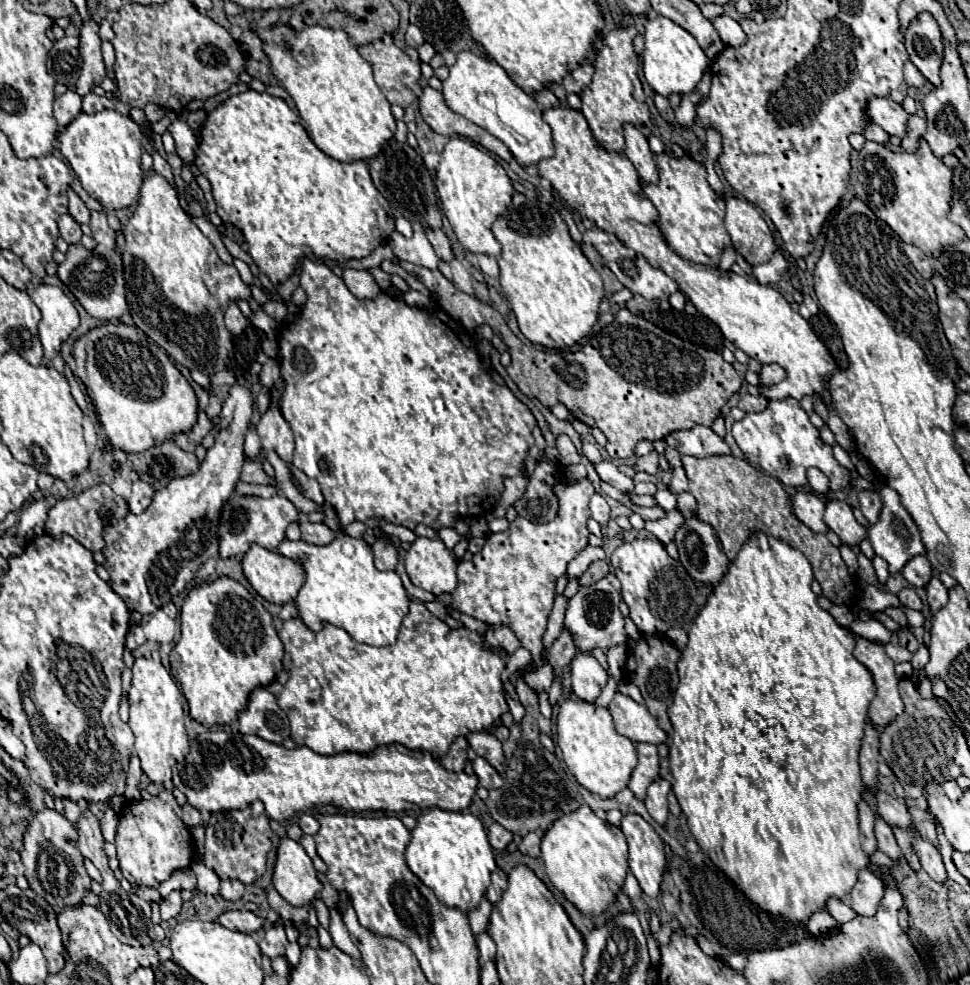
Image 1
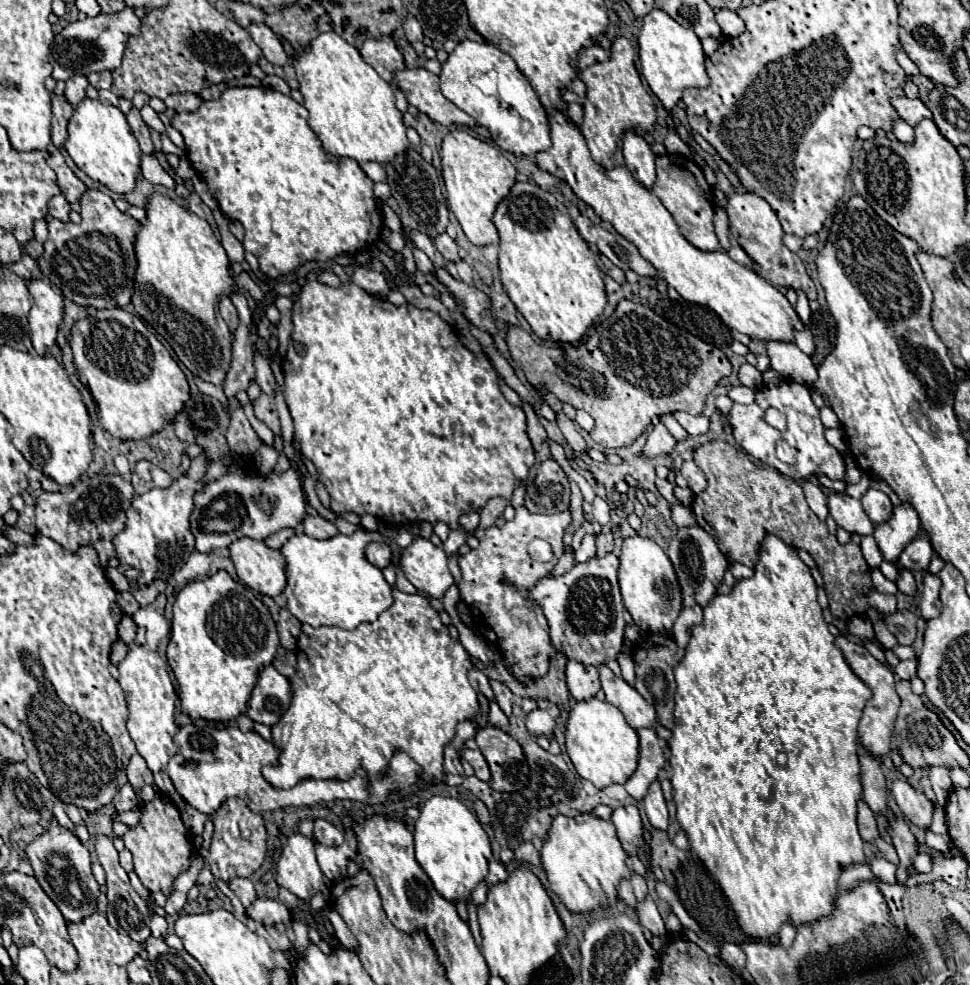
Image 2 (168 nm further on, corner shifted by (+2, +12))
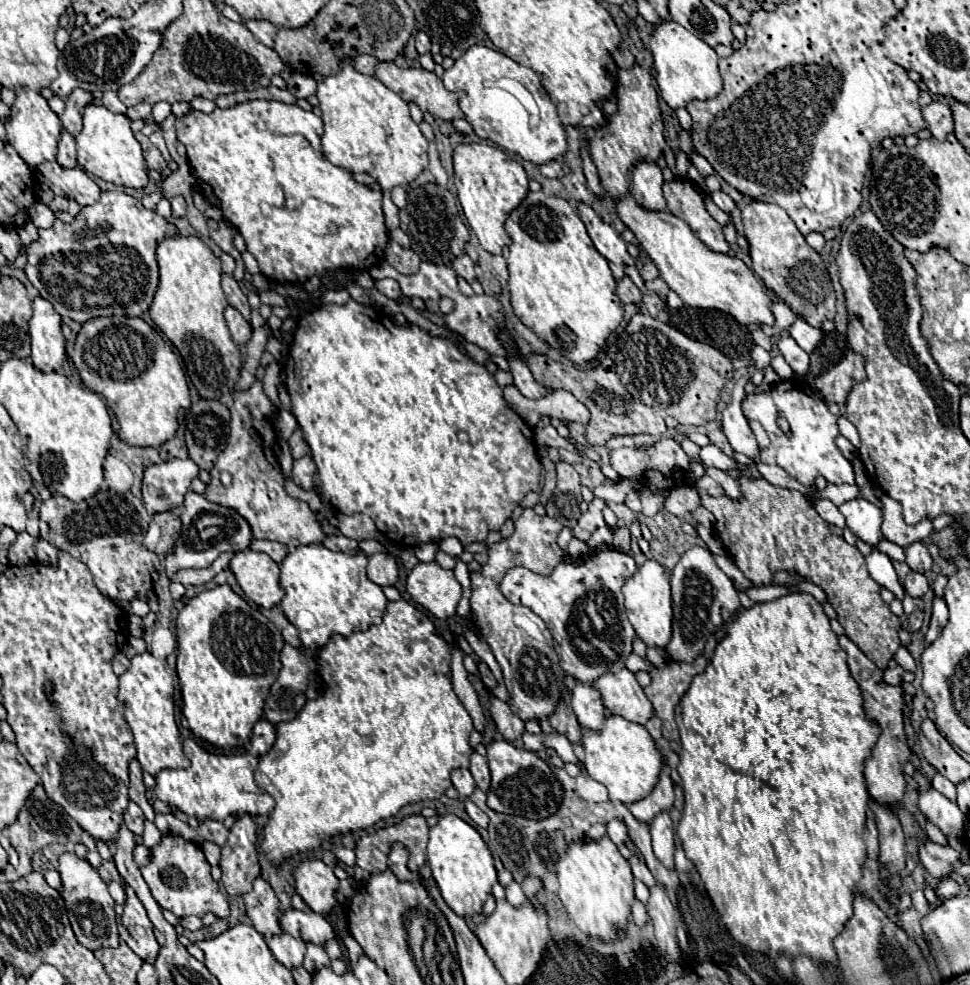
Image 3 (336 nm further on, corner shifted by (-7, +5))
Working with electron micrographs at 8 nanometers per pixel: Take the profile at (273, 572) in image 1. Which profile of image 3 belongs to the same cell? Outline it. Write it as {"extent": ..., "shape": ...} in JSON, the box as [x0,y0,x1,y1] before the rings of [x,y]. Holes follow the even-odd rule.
{"extent":[229,551,283,609],"shape":[[[241,551],[229,563],[243,593],[259,607],[271,609],[281,603],[283,591],[279,587],[279,565],[265,553]]]}

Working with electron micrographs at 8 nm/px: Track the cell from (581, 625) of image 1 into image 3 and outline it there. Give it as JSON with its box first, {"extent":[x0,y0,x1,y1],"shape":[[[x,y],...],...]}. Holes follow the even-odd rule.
{"extent":[501,549,637,683],"shape":[[[605,549],[589,553],[579,563],[563,559],[551,575],[537,575],[525,567],[513,567],[501,581],[501,593],[515,605],[531,607],[553,631],[561,669],[579,683],[593,683],[605,673],[617,673],[631,655],[635,629],[631,627],[621,587],[637,571],[631,555]]]}

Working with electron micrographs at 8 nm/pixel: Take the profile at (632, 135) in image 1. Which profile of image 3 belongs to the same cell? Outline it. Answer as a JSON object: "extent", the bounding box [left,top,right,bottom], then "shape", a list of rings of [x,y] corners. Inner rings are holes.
{"extent":[631,163,667,211],"shape":[[[641,163],[635,167],[631,195],[635,197],[637,205],[649,211],[665,211],[667,203],[661,185],[663,185],[661,169],[655,163]]]}

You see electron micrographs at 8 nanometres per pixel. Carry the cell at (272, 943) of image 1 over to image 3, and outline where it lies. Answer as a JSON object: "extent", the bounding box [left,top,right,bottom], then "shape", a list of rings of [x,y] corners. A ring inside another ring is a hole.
{"extent":[267,932,306,969],"shape":[[[286,932],[274,935],[267,941],[267,945],[276,960],[288,969],[302,966],[306,943],[296,939]]]}

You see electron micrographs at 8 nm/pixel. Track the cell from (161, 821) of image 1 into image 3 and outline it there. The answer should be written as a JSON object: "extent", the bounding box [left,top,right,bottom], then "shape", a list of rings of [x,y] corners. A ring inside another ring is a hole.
{"extent":[141,835,229,919],"shape":[[[163,835],[161,843],[151,849],[151,861],[147,867],[141,869],[141,873],[149,885],[153,899],[177,917],[203,917],[205,913],[213,913],[219,919],[229,917],[229,901],[219,891],[219,885],[213,881],[211,865],[207,863],[201,847],[197,847],[195,843],[185,841],[183,837]]]}

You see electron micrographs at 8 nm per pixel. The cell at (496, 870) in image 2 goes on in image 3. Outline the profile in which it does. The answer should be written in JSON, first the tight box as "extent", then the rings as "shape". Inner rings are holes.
{"extent":[505,881,527,907],"shape":[[[513,881],[509,887],[505,887],[505,893],[507,893],[507,901],[509,901],[513,907],[519,907],[519,905],[523,905],[523,903],[527,901],[521,885],[515,883],[515,881]]]}

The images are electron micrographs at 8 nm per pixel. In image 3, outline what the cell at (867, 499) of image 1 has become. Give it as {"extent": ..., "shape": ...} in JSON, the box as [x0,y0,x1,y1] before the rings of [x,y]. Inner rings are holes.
{"extent":[881,495,933,549],"shape":[[[889,495],[881,497],[883,503],[883,535],[885,539],[889,539],[891,543],[907,549],[911,543],[921,541],[923,537],[927,537],[933,529],[933,521],[931,519],[923,519],[917,525],[907,525],[903,521],[903,513],[897,501],[893,501]]]}

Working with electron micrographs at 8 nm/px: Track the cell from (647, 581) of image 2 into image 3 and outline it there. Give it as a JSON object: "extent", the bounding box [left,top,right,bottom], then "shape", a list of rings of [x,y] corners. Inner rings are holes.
{"extent":[623,561,671,647],"shape":[[[645,561],[637,569],[633,577],[629,577],[623,585],[623,595],[625,595],[625,607],[627,607],[627,617],[635,629],[635,635],[645,643],[653,647],[667,647],[671,639],[671,587],[669,587],[669,577],[665,569],[655,563],[655,561]]]}

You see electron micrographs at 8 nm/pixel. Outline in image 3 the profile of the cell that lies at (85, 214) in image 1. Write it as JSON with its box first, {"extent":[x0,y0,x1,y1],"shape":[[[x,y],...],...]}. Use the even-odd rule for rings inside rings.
{"extent":[37,161,101,207],"shape":[[[47,161],[37,167],[37,177],[39,181],[47,183],[55,191],[55,195],[75,199],[81,207],[99,201],[101,195],[99,185],[81,169],[63,169],[57,161],[55,163]]]}

